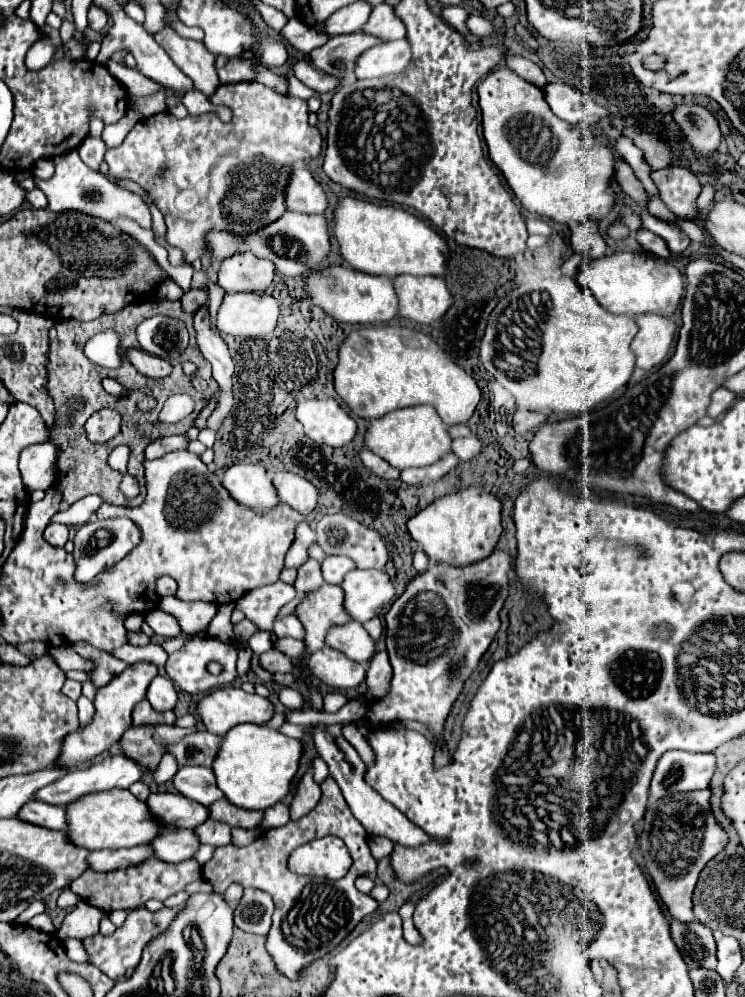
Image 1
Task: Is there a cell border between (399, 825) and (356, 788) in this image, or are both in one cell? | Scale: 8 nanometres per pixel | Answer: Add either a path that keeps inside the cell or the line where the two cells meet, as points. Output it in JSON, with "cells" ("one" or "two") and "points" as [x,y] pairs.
{"cells":"one","points":[[374,809]]}

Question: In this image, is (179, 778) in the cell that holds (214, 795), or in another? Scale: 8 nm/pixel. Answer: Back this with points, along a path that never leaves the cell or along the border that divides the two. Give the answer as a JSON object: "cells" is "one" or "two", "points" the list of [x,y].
{"cells":"one","points":[[209,797],[183,786]]}

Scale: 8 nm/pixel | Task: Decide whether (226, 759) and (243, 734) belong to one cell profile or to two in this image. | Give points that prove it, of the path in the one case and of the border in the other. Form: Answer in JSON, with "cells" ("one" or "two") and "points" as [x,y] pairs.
{"cells":"one","points":[[231,761]]}

